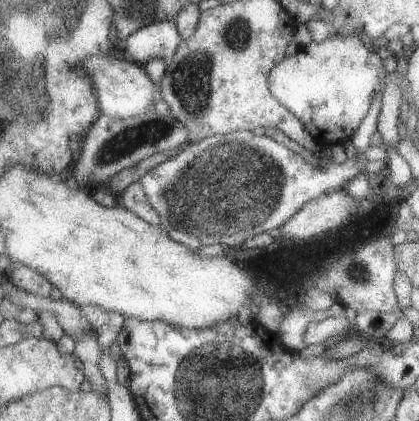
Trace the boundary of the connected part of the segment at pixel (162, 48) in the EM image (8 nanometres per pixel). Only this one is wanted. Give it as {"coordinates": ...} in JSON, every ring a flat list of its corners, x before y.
{"coordinates":[[177,20,157,21,129,37,126,55,145,67,158,58,171,64,185,40]]}

